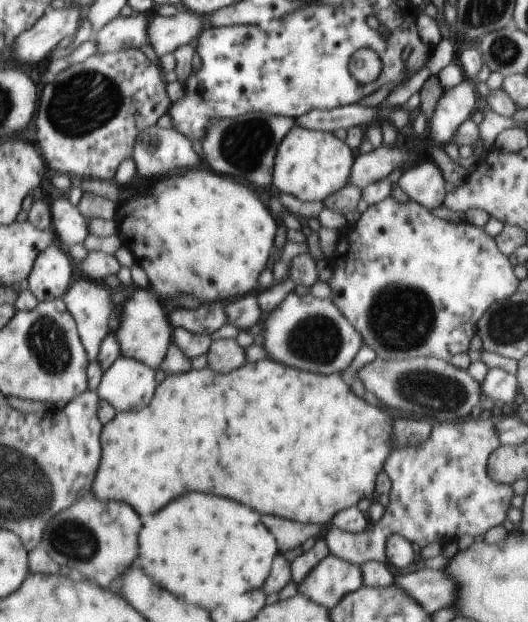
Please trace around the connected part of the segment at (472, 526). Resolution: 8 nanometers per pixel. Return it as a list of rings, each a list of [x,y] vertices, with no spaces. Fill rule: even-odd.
[[[468,417],[433,423],[426,441],[396,448],[388,455],[383,470],[391,488],[380,521],[369,524],[358,533],[346,533],[331,526],[324,535],[328,555],[357,566],[366,561],[386,563],[384,545],[394,534],[421,548],[434,541],[445,543],[461,534],[476,537],[486,534],[491,527],[500,526],[506,509],[510,508],[508,501],[512,489],[486,475],[486,459],[498,446],[500,441],[492,419]]]

